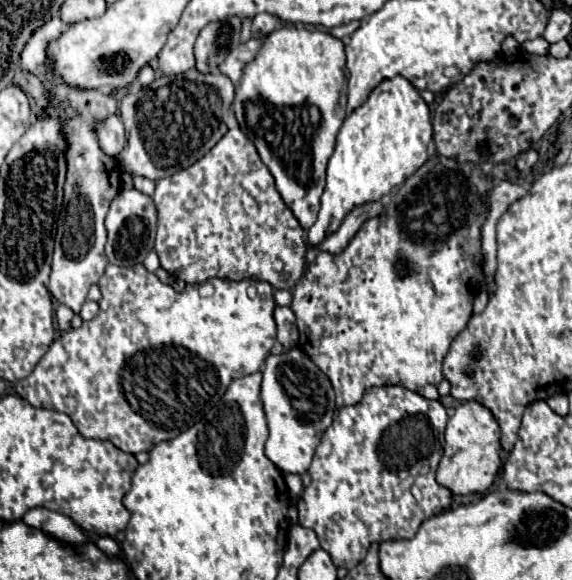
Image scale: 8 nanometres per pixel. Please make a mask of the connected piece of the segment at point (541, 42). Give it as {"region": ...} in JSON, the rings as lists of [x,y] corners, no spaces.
{"region":[[[535,39],[535,41],[525,41],[521,47],[529,53],[535,53],[535,55],[547,55],[549,43],[545,39]]]}

